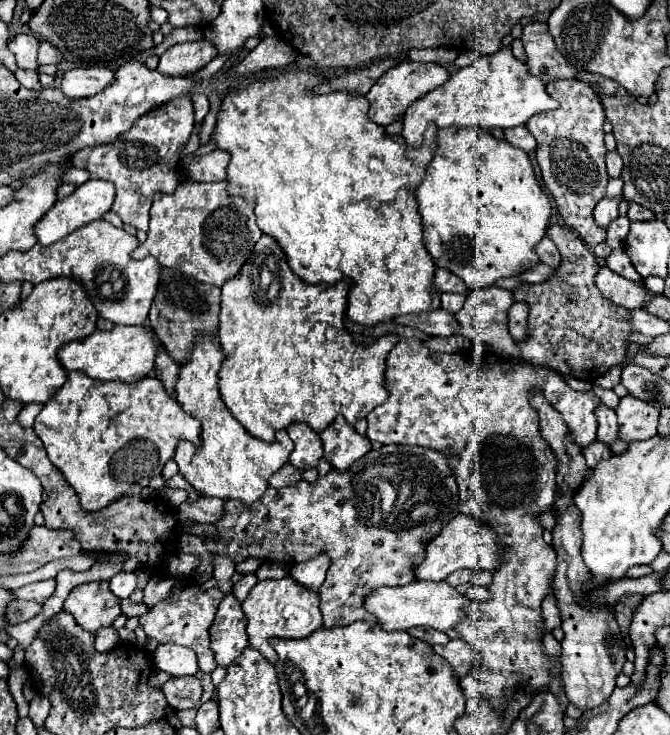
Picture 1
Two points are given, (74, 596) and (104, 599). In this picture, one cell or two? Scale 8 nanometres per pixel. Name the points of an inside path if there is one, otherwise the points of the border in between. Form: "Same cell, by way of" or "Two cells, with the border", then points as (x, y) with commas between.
Same cell, by way of (89, 600)

